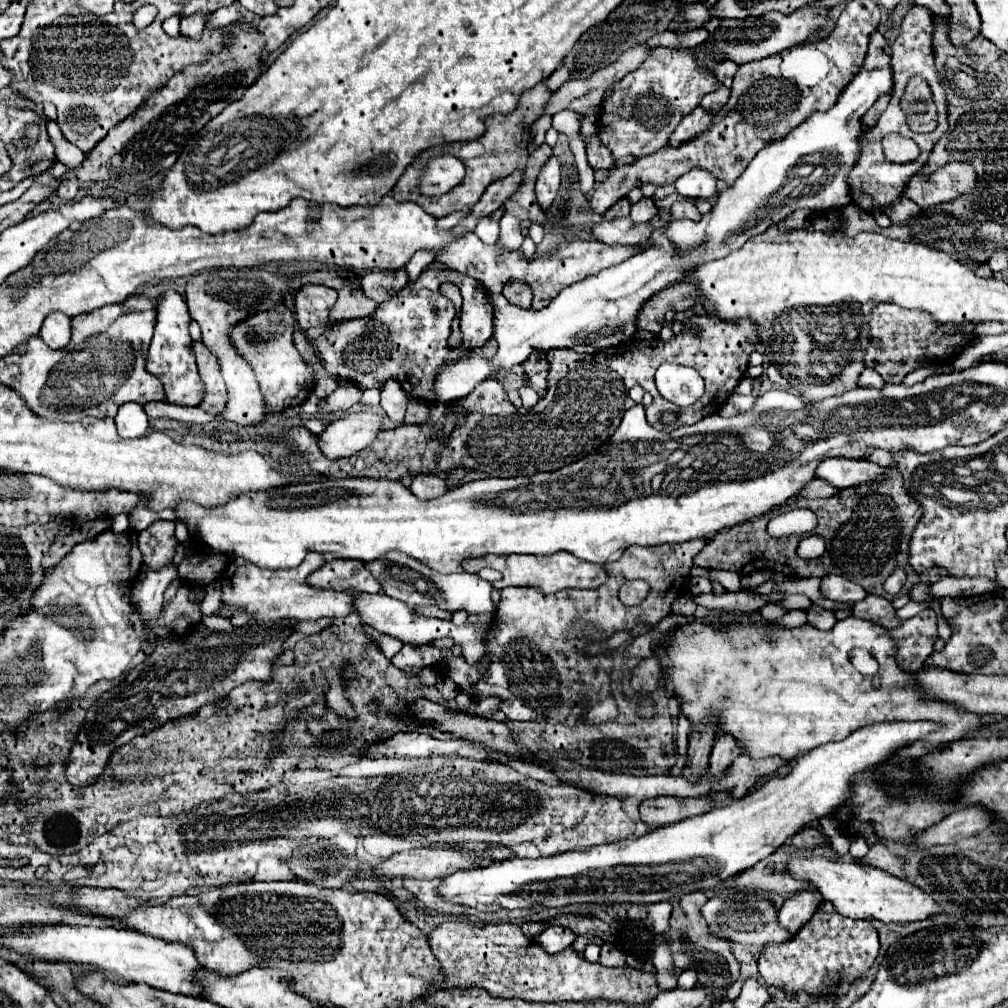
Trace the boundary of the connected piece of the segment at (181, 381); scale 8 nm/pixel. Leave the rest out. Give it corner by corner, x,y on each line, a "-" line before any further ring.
165,292
159,300
157,308
157,326
155,334
147,352
147,372
157,376
165,386
165,402
179,404
179,406
199,406
205,394
205,384
197,372
195,354
193,354
193,340
189,334
191,316
187,312
185,300
177,292

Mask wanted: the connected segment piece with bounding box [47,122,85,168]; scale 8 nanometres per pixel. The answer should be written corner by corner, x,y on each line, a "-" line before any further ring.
49,122
49,124
47,124
47,134
49,134
49,140
51,140
53,146
55,146
57,161
62,162
68,168
75,168
75,166
79,166
79,164
83,162
85,154
83,154
77,146
73,146
71,142
67,142
67,140
63,138
57,122

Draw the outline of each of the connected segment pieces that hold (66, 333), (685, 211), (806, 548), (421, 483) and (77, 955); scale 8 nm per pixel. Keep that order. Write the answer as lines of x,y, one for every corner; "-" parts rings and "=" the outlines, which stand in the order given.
61,312
49,314
49,318
43,322
41,338
53,350
67,348
67,344
71,340
71,324
69,324
69,318
65,314
61,314
=
689,200
675,202
675,204
671,206
671,214
673,214
673,218
675,218
675,220
679,220
679,218
701,220
701,214
699,214
699,210
697,210
697,208
695,208
695,204
693,204
693,202
689,202
=
817,534
805,536
797,546
797,554
801,554
801,558
805,558
805,560
819,558
823,552
825,552
825,540
=
417,474
413,478
411,490
419,500
433,500
443,496
447,492
447,486
445,486
445,478
431,476
431,474
=
43,926
33,928
25,934
7,934
1,942
21,954
31,954
49,962
65,962
77,966
91,966
97,970
107,970
125,982
145,982
151,988
185,994
185,996
201,996
203,986
197,980
197,972
201,964
195,958
193,948
185,944
167,942
155,936
145,936
137,932
125,932
115,928
95,928
95,926

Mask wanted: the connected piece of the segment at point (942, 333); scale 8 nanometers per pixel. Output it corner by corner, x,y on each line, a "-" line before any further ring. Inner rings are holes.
879,304
871,310
869,320
869,346
863,356
865,368
873,368
881,374
885,382
901,382
909,372
925,366
945,364
955,360
955,356
975,340
975,324
941,324
925,310
907,310
897,304
-
893,362
899,366
881,366

